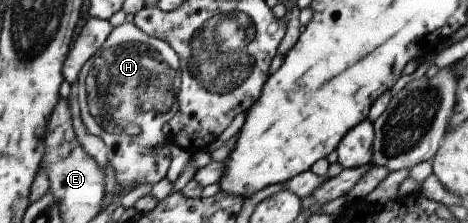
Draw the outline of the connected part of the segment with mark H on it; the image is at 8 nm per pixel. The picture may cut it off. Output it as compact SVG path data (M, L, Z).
M124 22L122 25L116 26L111 29L111 33L107 35L107 39L103 41L101 47L97 54L94 54L92 57L89 57L89 60L82 66L82 69L79 71L75 86L78 87L77 91L77 102L79 107L79 114L81 122L89 134L99 137L103 143L105 143L107 161L113 169L113 177L115 177L115 182L117 184L116 190L120 190L120 187L127 189L129 185L154 185L158 183L161 179L165 178L166 171L170 164L170 153L169 153L169 138L164 138L161 134L161 127L169 119L171 119L174 106L176 102L176 91L178 89L178 67L179 61L177 55L173 52L173 49L165 43L165 41L158 40L151 36L147 36L143 31L137 29L133 26L133 23Z

